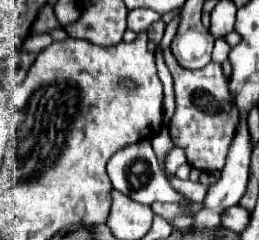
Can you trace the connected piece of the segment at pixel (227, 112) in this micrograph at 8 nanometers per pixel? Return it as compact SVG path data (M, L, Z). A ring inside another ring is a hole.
M170 48L164 50L164 62L172 72L176 92L176 112L170 124L172 140L186 152L190 166L200 166L200 170L222 170L238 122L238 110L234 110L222 66L208 64L202 70L182 68Z

